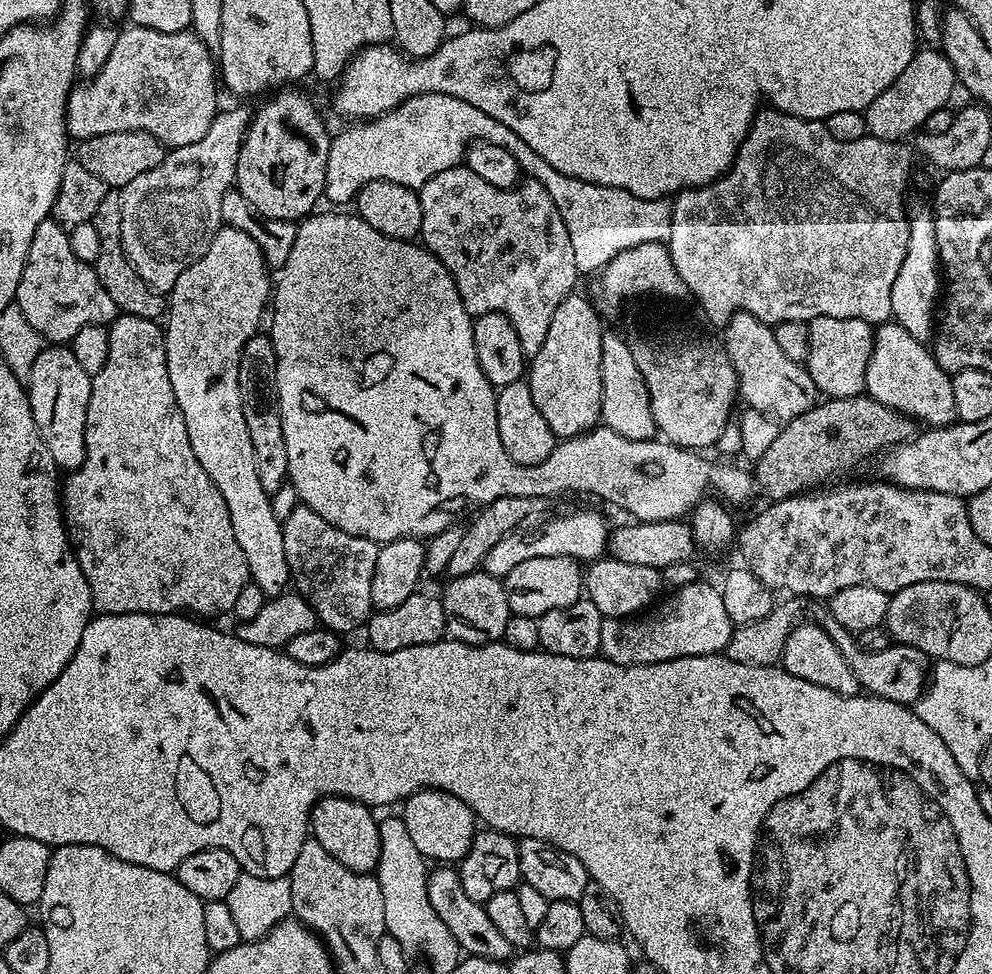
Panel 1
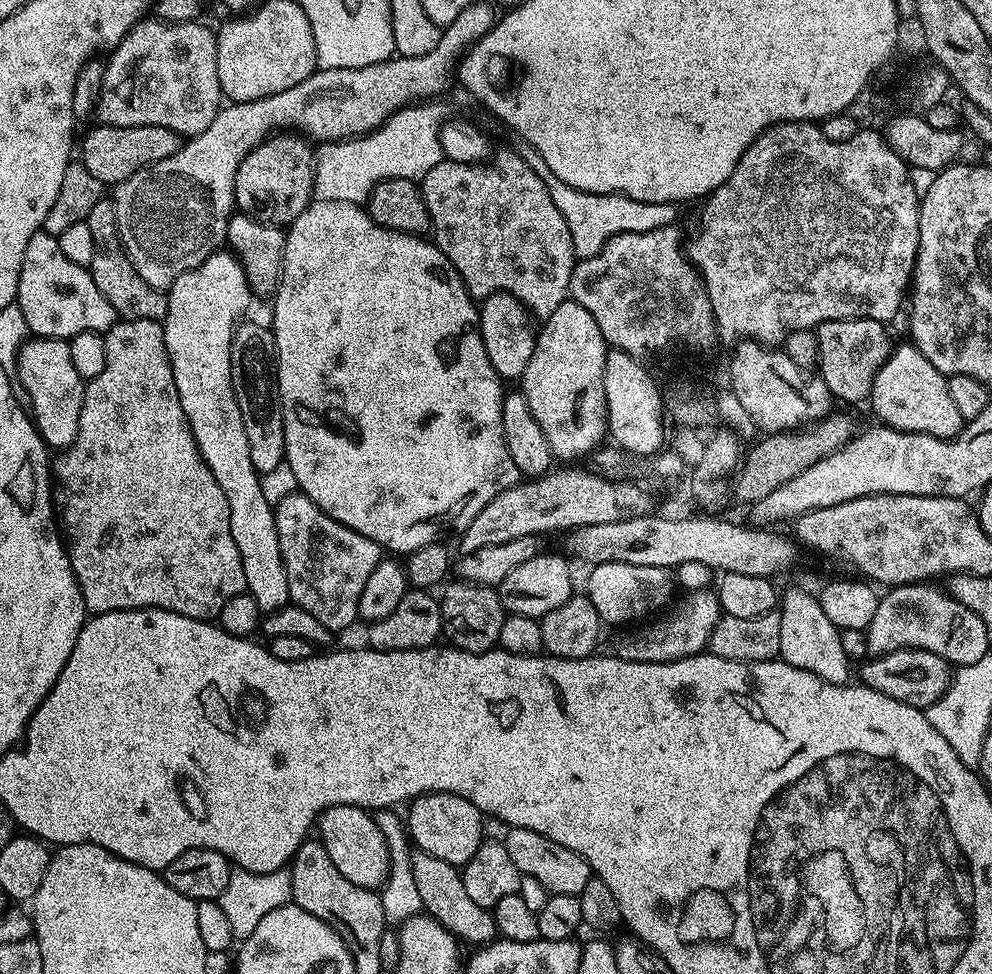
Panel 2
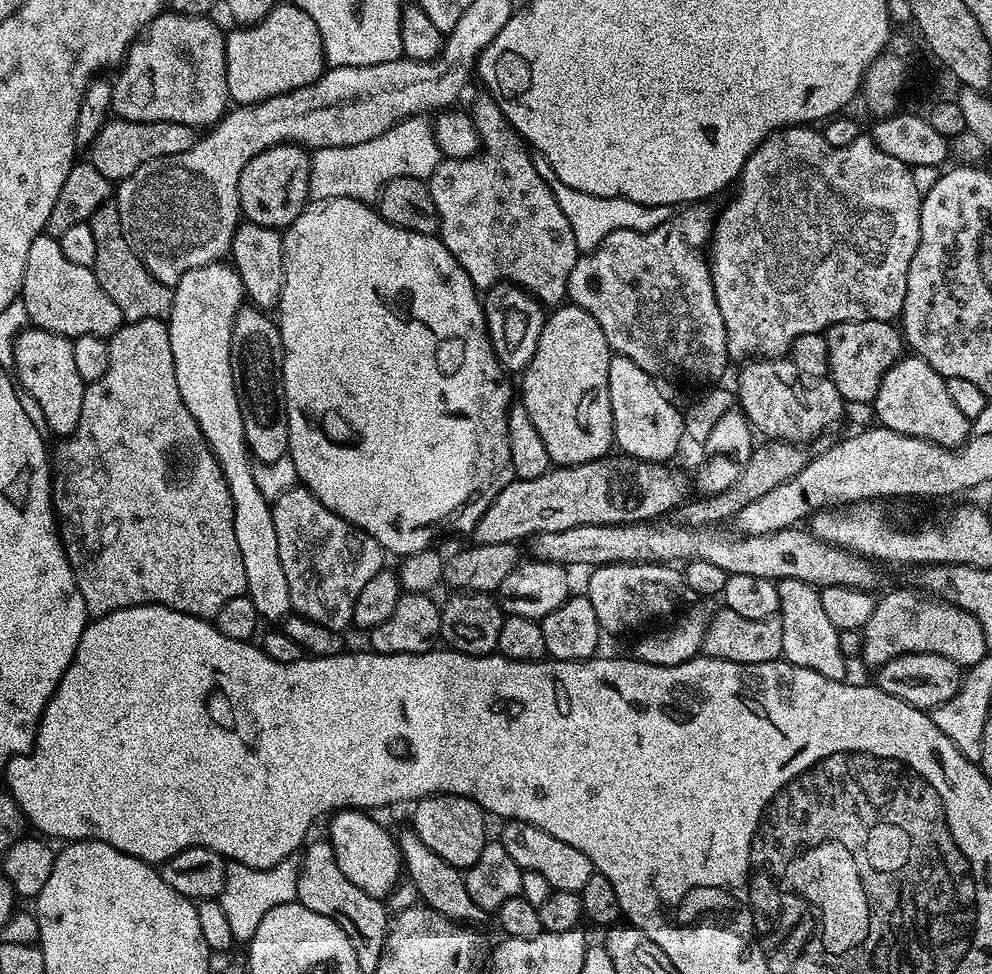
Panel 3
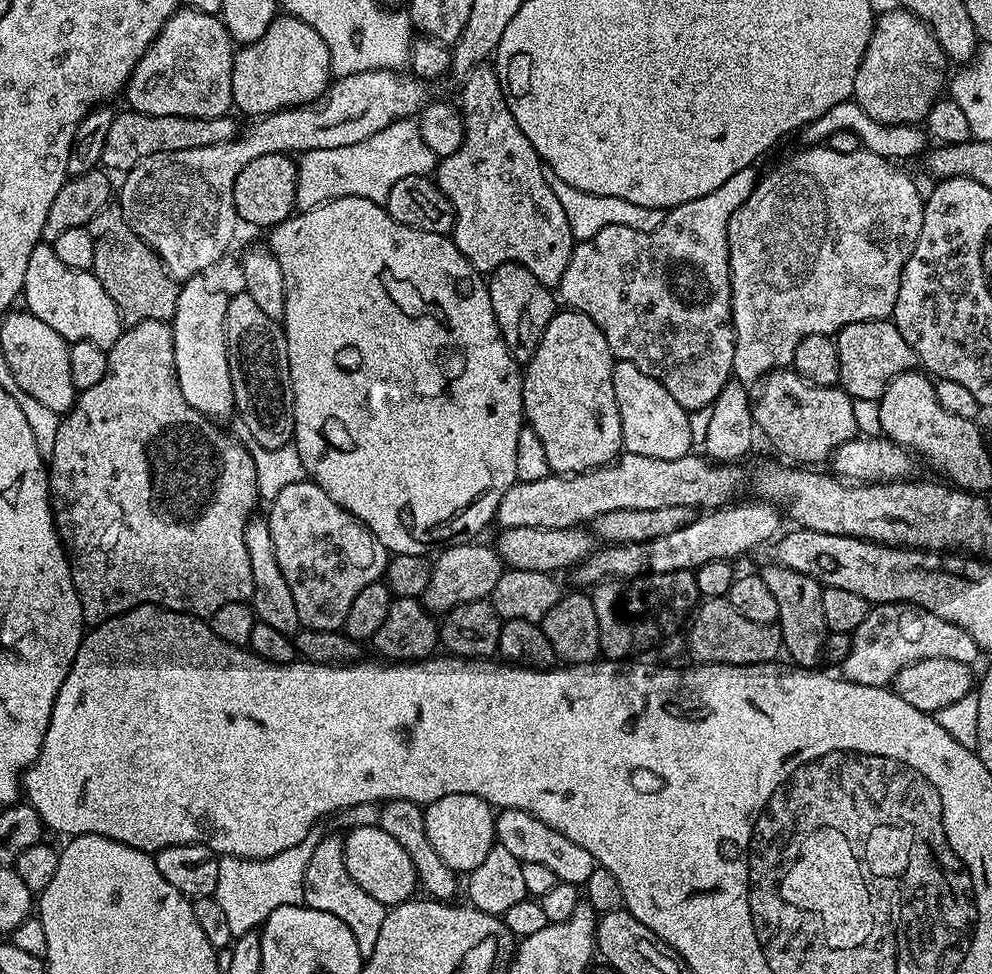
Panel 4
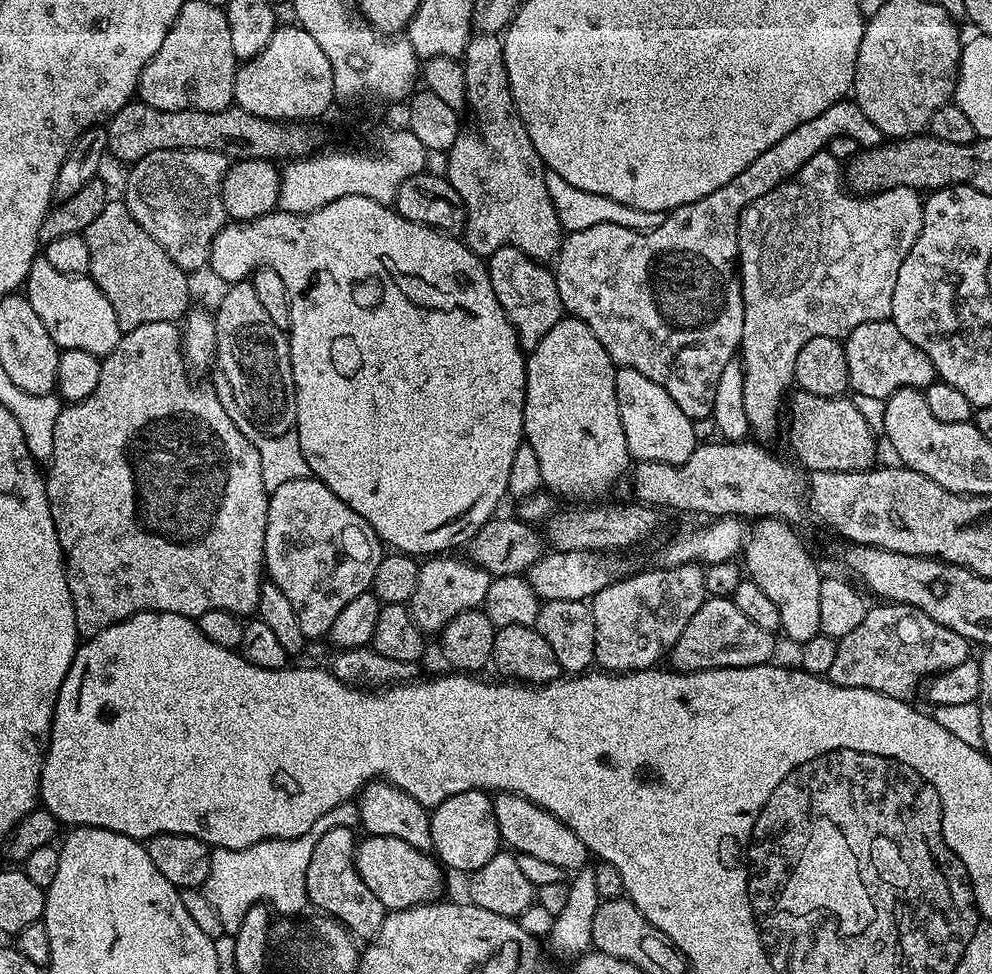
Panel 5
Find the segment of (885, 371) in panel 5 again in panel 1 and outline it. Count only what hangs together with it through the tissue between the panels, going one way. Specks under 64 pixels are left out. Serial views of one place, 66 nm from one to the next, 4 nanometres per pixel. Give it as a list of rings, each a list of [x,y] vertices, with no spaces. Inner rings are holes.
[[[819,316],[807,321],[807,326],[810,330],[810,354],[806,367],[817,393],[833,400],[861,395],[872,353],[873,325],[862,318]]]

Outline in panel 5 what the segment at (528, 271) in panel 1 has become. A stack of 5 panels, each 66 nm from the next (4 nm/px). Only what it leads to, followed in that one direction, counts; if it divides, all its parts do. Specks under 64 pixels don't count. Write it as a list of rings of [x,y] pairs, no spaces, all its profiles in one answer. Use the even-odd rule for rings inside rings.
[[[482,32],[474,34],[468,39],[468,45],[462,57],[464,73],[466,74],[466,105],[467,111],[472,111],[472,120],[476,123],[476,132],[461,131],[460,136],[454,142],[454,146],[446,154],[448,160],[448,172],[446,178],[450,182],[450,186],[454,186],[454,190],[458,190],[458,198],[462,198],[464,203],[464,230],[462,239],[468,245],[470,251],[478,257],[487,258],[494,254],[494,250],[498,250],[502,246],[514,246],[518,250],[522,250],[522,254],[526,254],[530,258],[541,262],[548,262],[559,252],[562,243],[562,229],[560,227],[560,219],[554,210],[554,202],[550,198],[550,194],[546,190],[546,169],[542,158],[538,154],[538,150],[534,150],[534,142],[530,142],[530,134],[526,134],[526,126],[522,122],[522,118],[516,109],[514,102],[514,94],[510,90],[510,78],[506,74],[506,62],[504,61],[504,41],[499,35]]]

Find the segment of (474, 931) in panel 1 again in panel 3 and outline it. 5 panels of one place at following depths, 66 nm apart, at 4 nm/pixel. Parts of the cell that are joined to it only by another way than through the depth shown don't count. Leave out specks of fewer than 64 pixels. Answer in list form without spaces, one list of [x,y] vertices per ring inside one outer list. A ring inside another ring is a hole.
[[[404,826],[400,834],[398,832],[398,845],[403,863],[406,865],[407,879],[414,886],[423,907],[442,914],[455,924],[480,926],[486,919],[486,913],[478,907],[474,898],[470,898],[470,890],[466,890],[464,872],[461,869],[450,866],[445,860],[438,858],[438,854],[434,854],[434,850],[430,850],[430,846],[426,846],[410,826]]]

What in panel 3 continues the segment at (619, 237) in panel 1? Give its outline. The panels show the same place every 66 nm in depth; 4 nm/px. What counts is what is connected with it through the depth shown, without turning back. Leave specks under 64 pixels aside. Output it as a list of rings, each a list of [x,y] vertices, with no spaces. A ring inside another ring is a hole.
[[[532,152],[534,170],[538,170],[542,182],[550,186],[558,206],[562,206],[562,214],[566,214],[566,222],[570,222],[570,230],[574,230],[574,242],[580,253],[592,252],[614,230],[634,230],[635,232],[649,232],[657,228],[662,222],[666,222],[674,215],[672,208],[655,208],[638,202],[630,202],[626,198],[602,198],[594,194],[582,194],[582,190],[574,190],[550,170],[550,162],[542,158],[542,154]]]

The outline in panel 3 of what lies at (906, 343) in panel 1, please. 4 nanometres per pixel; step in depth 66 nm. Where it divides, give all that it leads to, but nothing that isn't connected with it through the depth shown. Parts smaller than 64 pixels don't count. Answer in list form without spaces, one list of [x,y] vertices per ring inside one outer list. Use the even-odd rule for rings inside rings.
[[[915,354],[901,355],[898,363],[886,370],[874,401],[874,416],[879,427],[929,440],[943,448],[959,448],[972,429],[972,421],[956,409],[950,394],[946,394],[945,377]]]

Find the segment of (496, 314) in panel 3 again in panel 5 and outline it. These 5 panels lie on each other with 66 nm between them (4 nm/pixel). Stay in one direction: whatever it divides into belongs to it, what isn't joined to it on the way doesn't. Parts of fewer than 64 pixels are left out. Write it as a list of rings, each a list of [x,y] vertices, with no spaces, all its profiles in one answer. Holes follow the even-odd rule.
[[[502,246],[487,257],[490,286],[494,286],[494,294],[508,315],[508,321],[514,326],[516,337],[521,348],[531,350],[546,338],[550,326],[554,326],[565,315],[562,298],[558,298],[558,286],[551,267],[541,261],[522,254],[514,246]]]

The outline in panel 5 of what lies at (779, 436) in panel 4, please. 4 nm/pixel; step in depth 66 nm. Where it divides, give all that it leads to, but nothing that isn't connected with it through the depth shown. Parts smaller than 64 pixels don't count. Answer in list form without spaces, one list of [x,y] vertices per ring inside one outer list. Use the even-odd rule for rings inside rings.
[[[791,393],[786,404],[788,444],[808,472],[866,472],[877,463],[878,436],[870,430],[851,398],[822,398],[818,394]]]

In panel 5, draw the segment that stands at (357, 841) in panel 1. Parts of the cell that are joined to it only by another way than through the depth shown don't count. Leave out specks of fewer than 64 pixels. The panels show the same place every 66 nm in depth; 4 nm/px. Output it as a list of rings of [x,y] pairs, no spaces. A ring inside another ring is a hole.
[[[365,835],[356,845],[356,869],[386,910],[397,912],[441,899],[445,875],[441,865],[428,852],[402,842],[402,838]]]

